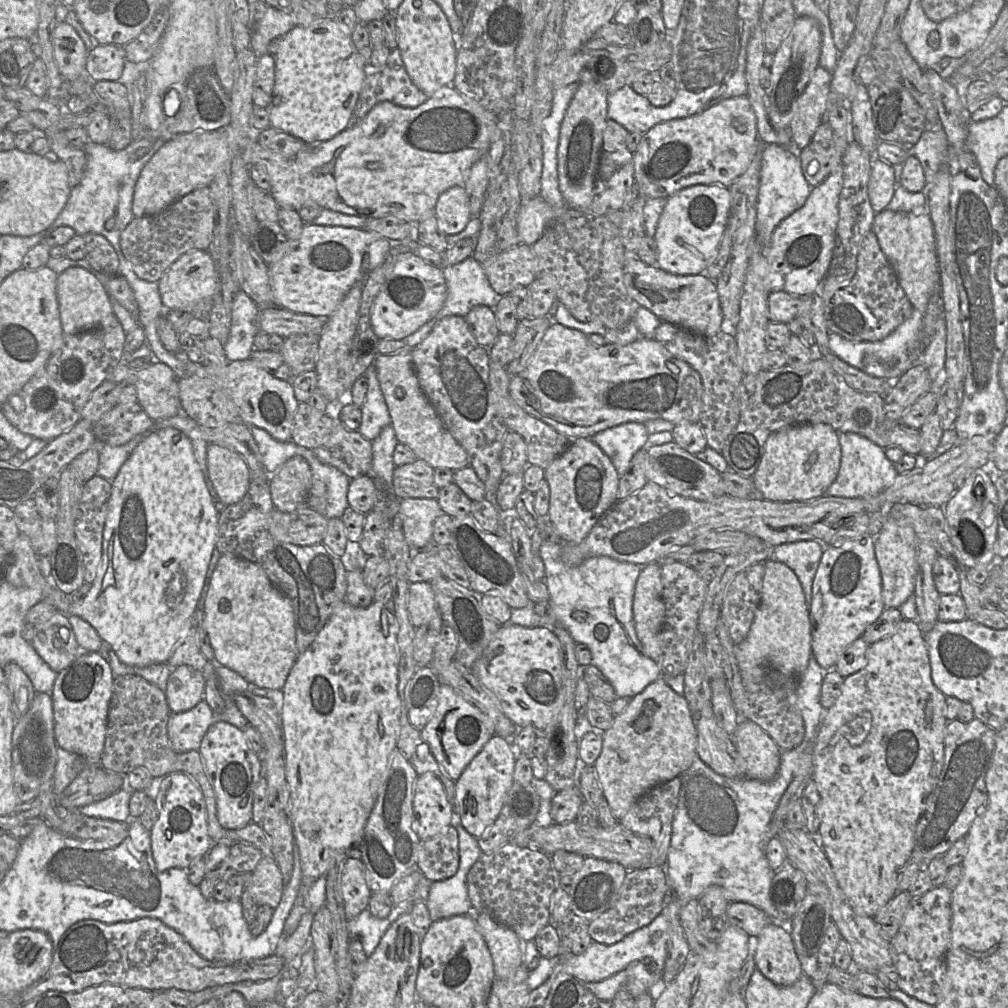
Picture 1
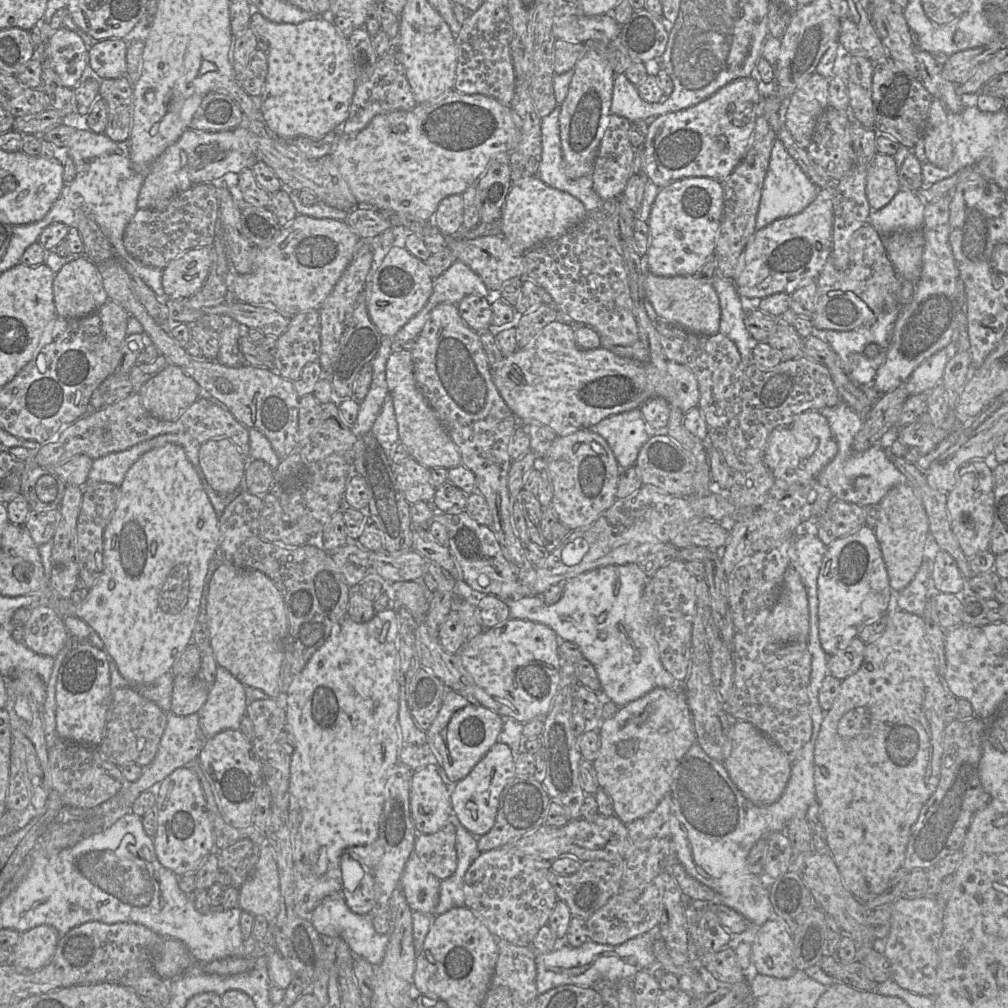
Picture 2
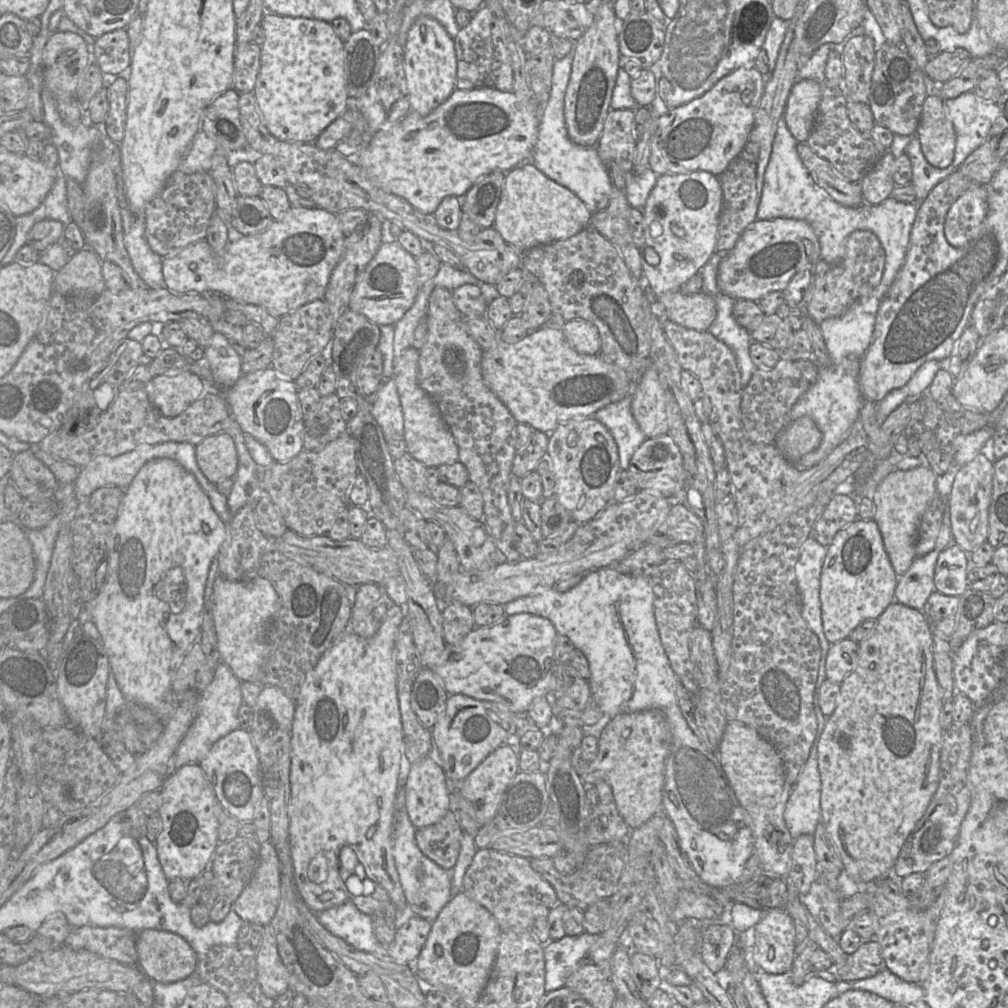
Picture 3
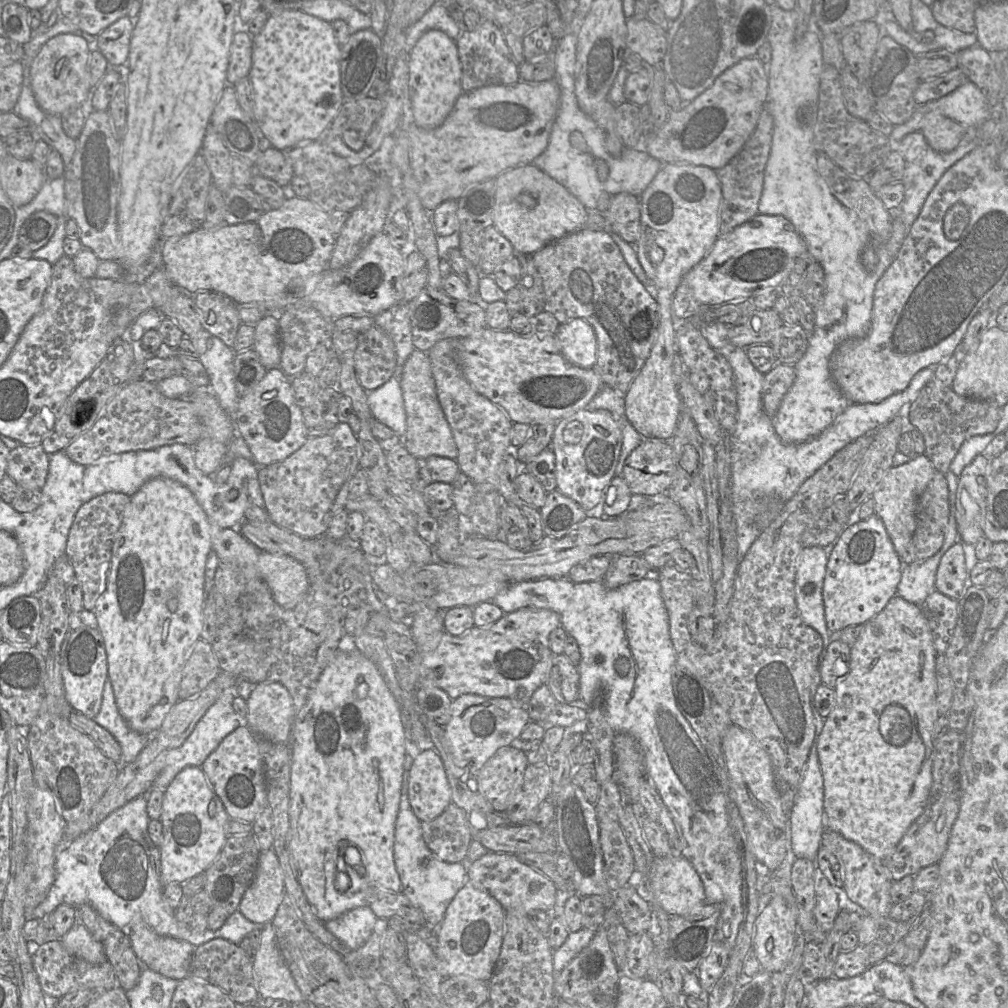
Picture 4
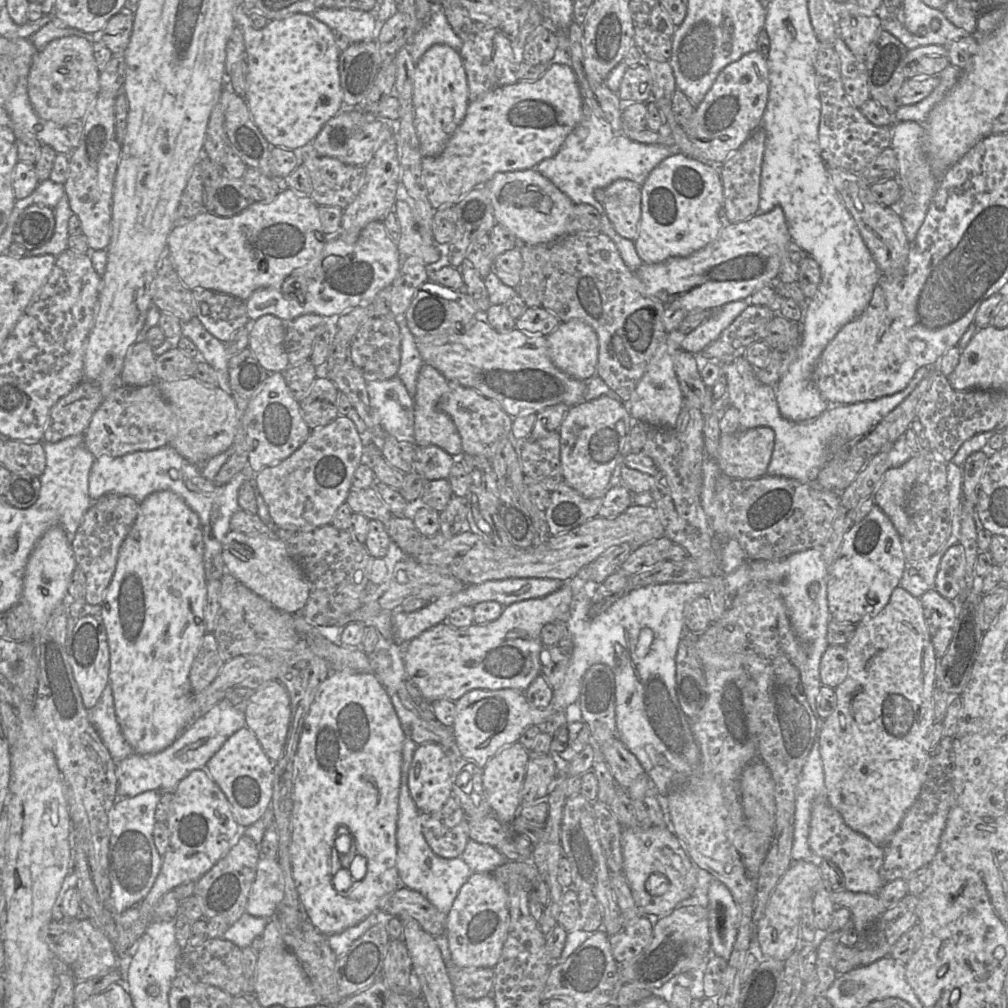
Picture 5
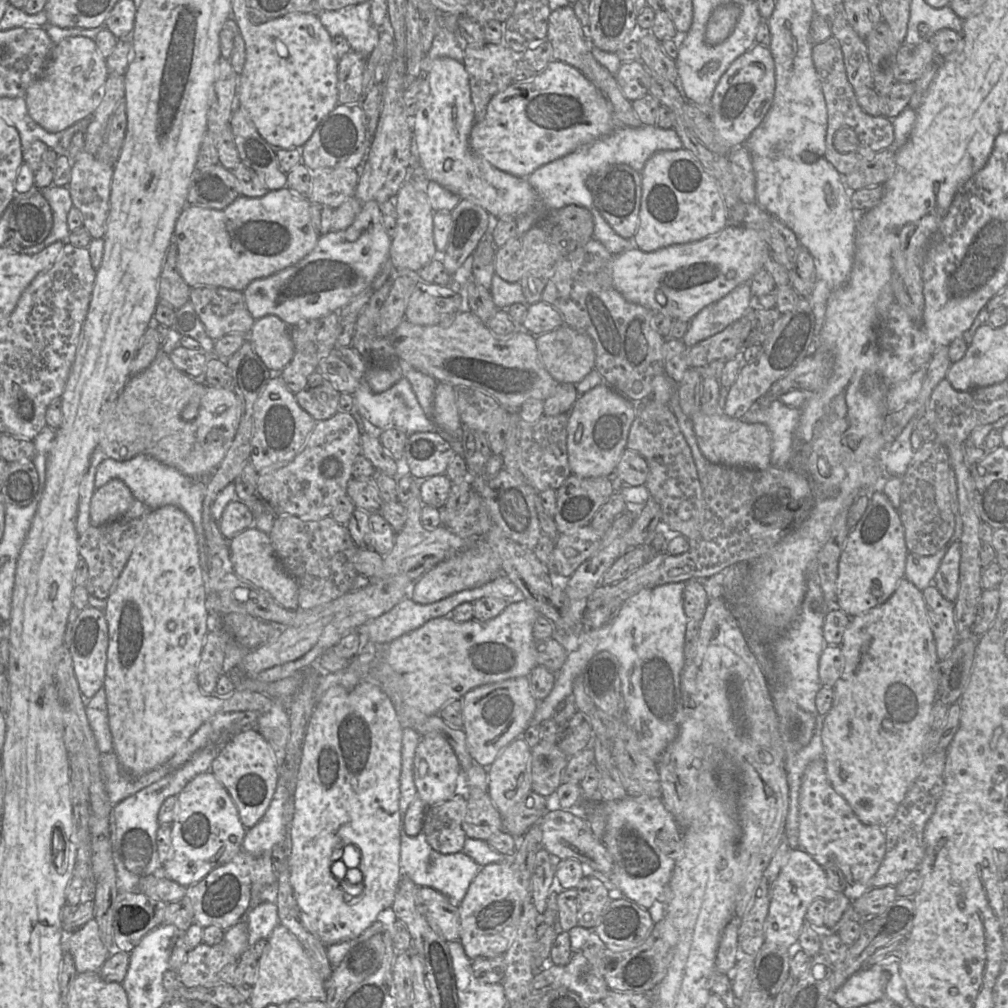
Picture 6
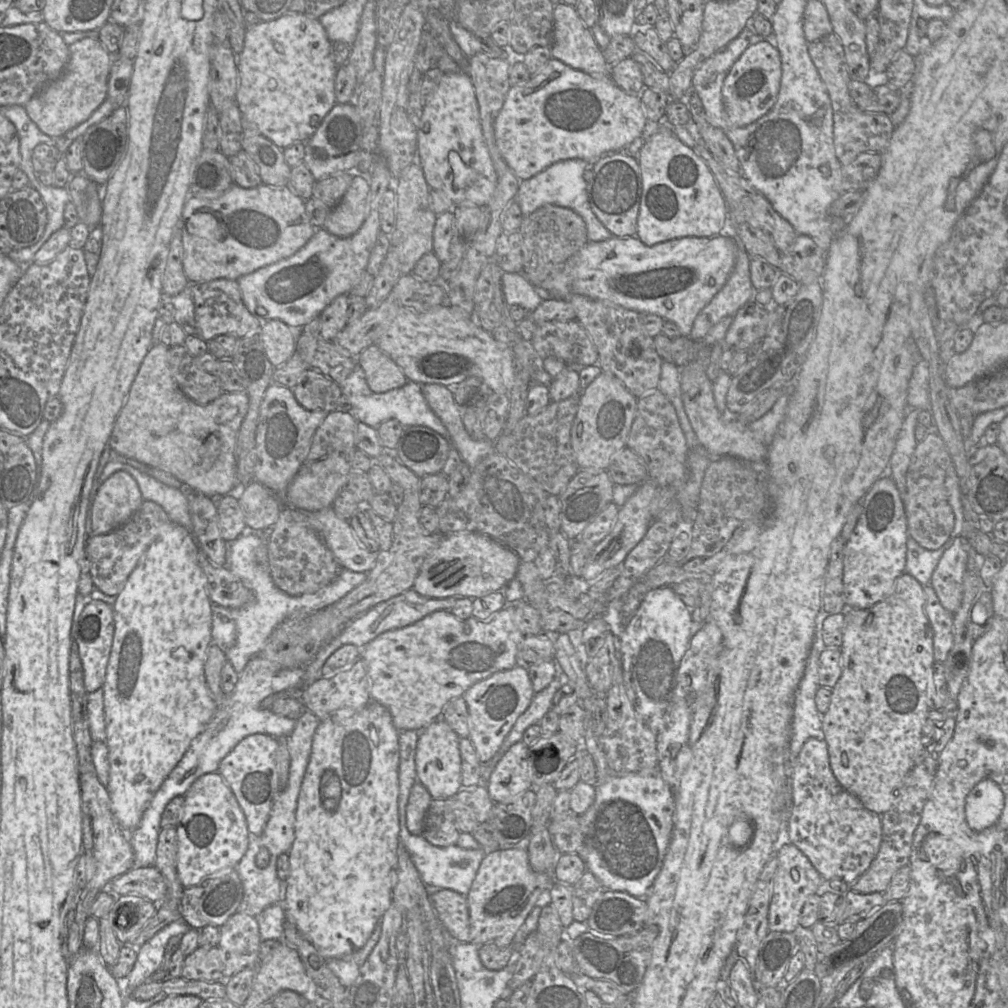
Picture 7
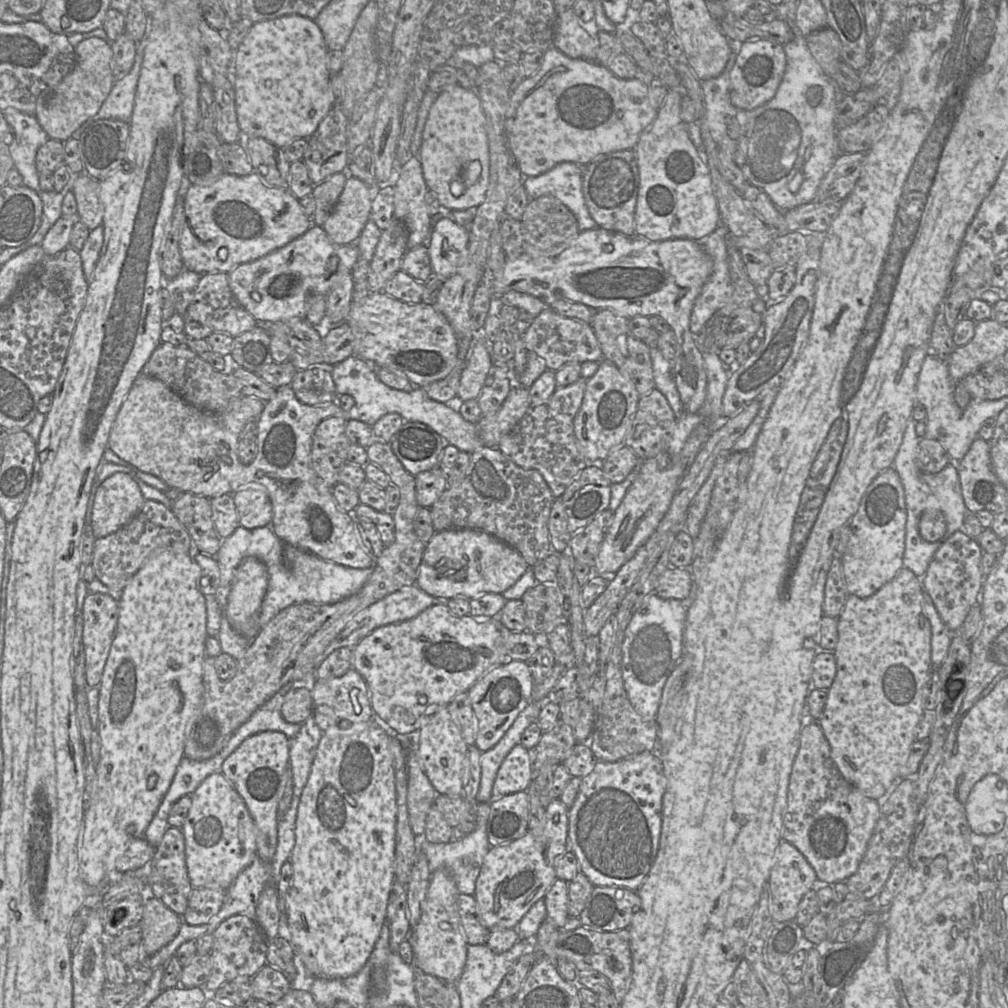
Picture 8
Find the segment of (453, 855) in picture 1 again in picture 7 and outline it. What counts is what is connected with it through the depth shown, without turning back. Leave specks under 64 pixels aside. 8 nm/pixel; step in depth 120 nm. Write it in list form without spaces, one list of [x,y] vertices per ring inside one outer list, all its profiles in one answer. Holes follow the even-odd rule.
[[[432,798],[425,815],[422,836],[434,846],[447,847],[457,843],[459,834],[450,809],[450,799]]]

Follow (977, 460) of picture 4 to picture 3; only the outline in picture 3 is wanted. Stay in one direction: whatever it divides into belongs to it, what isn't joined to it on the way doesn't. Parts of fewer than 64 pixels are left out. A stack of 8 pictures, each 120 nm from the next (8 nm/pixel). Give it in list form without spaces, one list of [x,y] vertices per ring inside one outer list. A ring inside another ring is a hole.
[[[982,453],[961,466],[949,496],[953,539],[966,553],[974,552],[988,539],[989,506],[992,498],[994,466]]]

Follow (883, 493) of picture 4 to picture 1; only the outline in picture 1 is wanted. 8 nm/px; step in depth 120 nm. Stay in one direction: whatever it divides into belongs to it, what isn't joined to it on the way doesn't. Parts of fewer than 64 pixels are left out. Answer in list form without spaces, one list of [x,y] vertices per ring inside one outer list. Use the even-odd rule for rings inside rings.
[[[886,518],[875,538],[874,551],[882,579],[882,599],[885,608],[899,608],[914,595],[917,576],[917,537],[911,526],[899,526]]]

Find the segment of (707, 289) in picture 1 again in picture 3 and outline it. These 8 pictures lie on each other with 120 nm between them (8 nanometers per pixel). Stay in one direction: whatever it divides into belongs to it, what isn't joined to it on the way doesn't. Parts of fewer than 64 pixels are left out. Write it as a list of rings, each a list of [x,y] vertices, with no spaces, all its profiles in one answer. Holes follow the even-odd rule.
[[[680,290],[667,292],[658,301],[668,320],[688,329],[708,331],[716,318],[715,300],[703,291],[693,295],[684,295]]]

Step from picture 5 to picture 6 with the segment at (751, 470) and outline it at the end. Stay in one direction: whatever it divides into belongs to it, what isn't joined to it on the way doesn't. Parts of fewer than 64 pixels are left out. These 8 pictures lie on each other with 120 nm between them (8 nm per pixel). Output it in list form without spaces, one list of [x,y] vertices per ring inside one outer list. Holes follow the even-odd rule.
[[[701,409],[692,415],[691,421],[699,448],[711,463],[758,470],[771,466],[772,436],[767,425],[746,423],[723,412],[707,415]]]

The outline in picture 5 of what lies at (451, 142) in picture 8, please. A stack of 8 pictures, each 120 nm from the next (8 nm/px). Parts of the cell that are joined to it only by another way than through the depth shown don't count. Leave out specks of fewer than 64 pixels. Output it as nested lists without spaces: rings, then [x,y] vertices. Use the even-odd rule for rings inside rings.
[[[435,44],[425,52],[416,63],[412,99],[421,154],[437,157],[463,121],[469,104],[467,76],[457,50],[446,44]],[[536,169],[500,172],[485,185],[495,222],[510,230],[525,245],[550,245],[566,236],[575,204]]]

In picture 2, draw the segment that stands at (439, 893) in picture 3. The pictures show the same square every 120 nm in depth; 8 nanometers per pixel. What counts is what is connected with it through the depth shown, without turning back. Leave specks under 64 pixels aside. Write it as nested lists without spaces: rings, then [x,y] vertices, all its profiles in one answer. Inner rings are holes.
[[[413,851],[400,880],[401,891],[412,912],[434,914],[439,902],[440,882],[441,880],[427,871]]]

